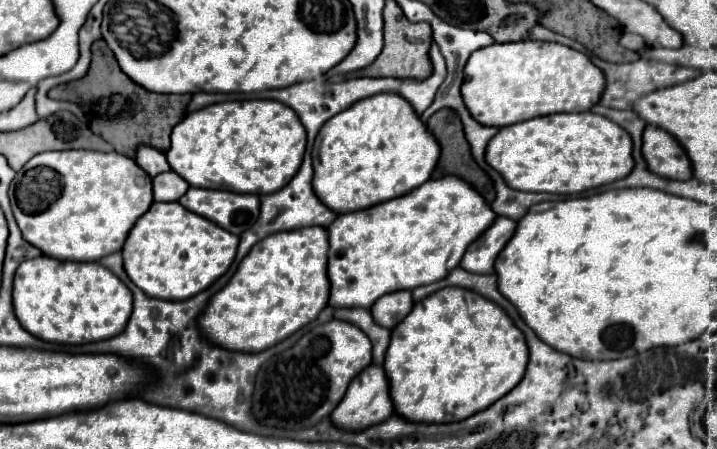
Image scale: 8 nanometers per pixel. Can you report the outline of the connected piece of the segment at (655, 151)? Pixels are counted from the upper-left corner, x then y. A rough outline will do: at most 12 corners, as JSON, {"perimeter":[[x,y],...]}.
{"perimeter":[[646,127],[648,171],[674,181],[692,177],[690,159],[670,133]]}

